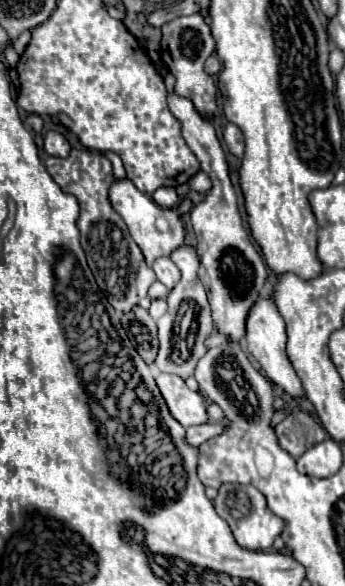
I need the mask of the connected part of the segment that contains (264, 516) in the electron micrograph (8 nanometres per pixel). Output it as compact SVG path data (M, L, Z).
M222 484L220 490L218 490L218 496L214 500L214 508L228 522L228 526L232 528L236 542L242 548L248 548L248 550L266 550L266 548L270 548L274 538L284 528L284 522L268 510L264 496L252 484L246 484L246 486L242 486L242 484Z

